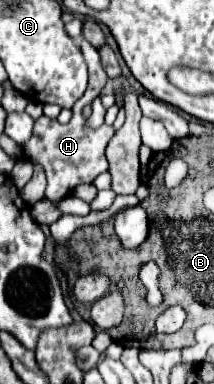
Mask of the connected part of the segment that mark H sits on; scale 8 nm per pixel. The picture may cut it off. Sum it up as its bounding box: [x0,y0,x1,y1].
[21,40,115,200]

